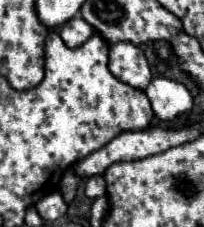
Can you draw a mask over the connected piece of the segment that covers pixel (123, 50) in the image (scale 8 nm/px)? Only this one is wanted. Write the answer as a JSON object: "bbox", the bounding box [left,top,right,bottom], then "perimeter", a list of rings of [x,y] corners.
{"bbox":[110,41,152,89],"perimeter":[[[120,41],[110,47],[110,71],[116,79],[136,89],[146,89],[152,79],[144,51],[128,41]]]}

